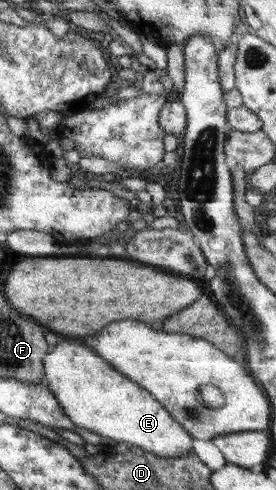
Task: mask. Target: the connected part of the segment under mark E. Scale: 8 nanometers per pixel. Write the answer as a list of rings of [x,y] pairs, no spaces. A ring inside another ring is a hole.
[[[65,340],[63,344],[49,351],[43,362],[46,370],[45,384],[55,393],[67,416],[78,427],[94,432],[103,439],[126,442],[128,446],[138,446],[163,458],[183,458],[192,452],[194,436],[173,418],[163,403],[137,382],[119,373],[111,363],[99,357],[89,346],[83,346],[75,340]]]

